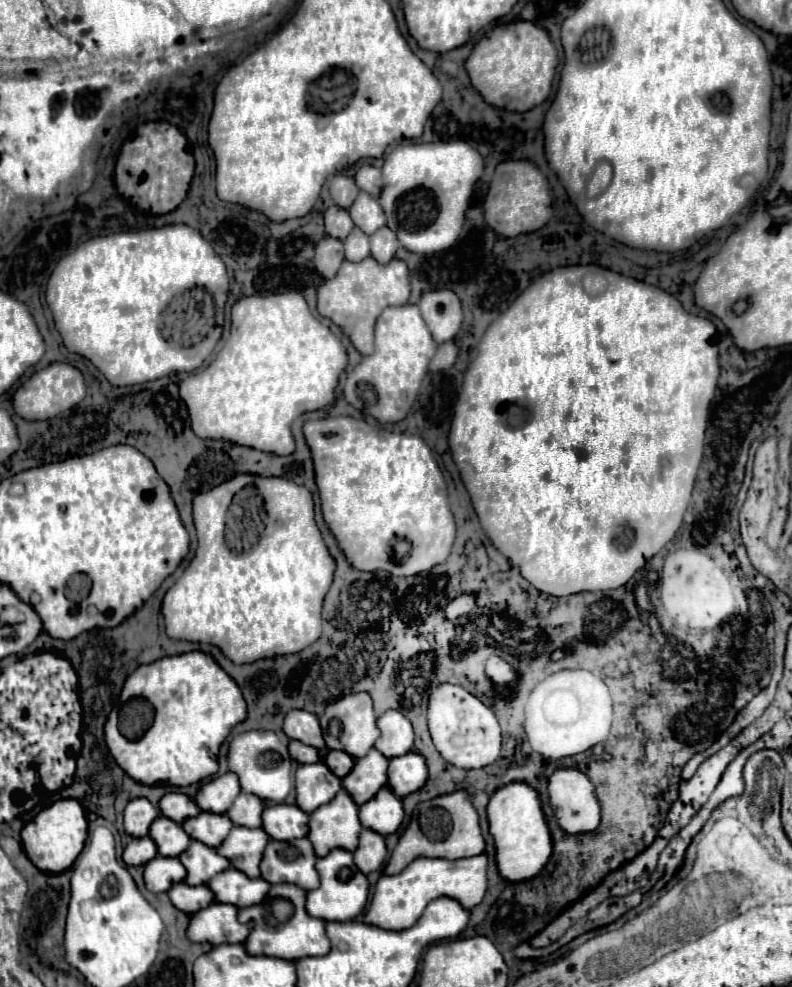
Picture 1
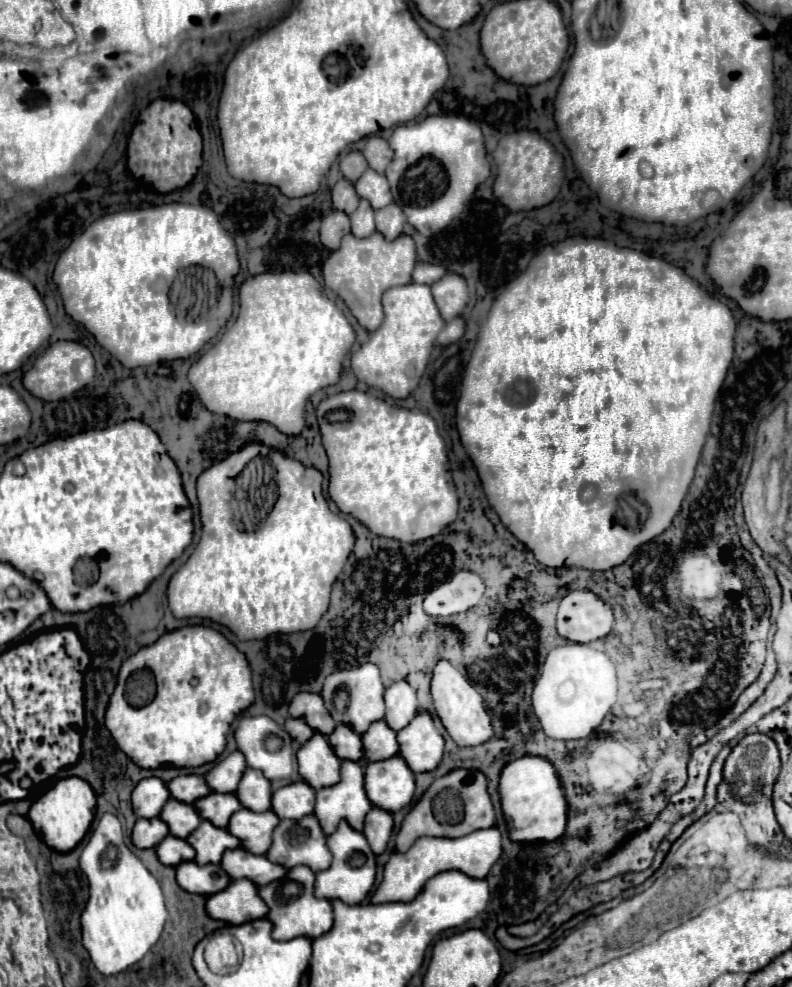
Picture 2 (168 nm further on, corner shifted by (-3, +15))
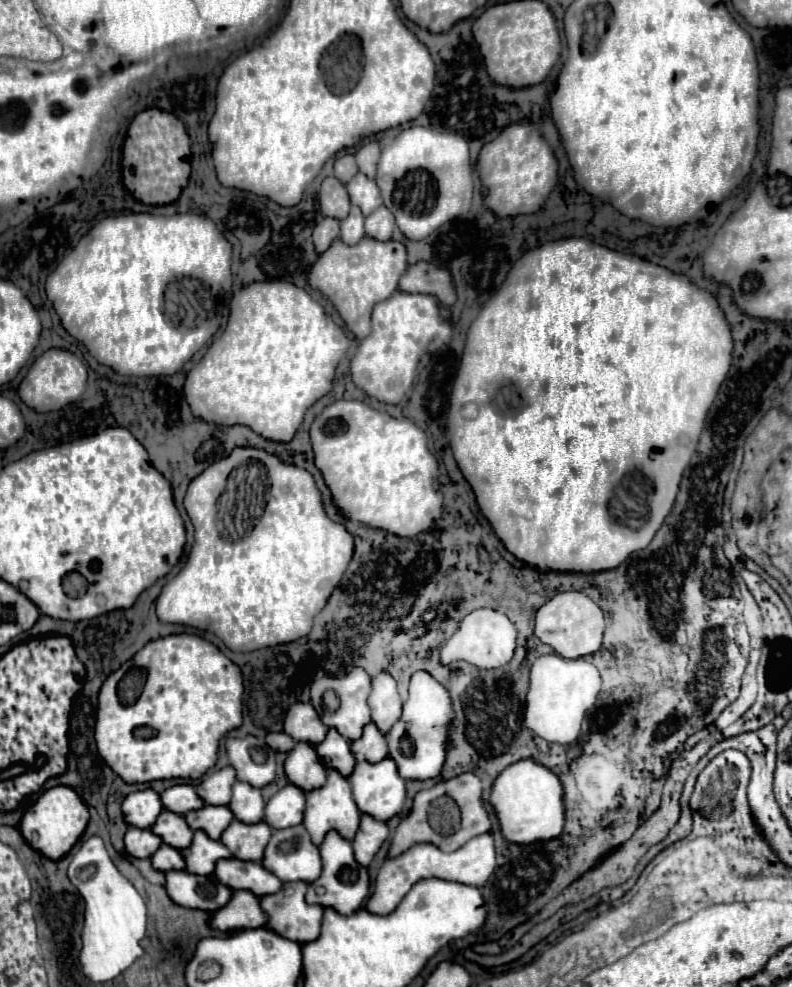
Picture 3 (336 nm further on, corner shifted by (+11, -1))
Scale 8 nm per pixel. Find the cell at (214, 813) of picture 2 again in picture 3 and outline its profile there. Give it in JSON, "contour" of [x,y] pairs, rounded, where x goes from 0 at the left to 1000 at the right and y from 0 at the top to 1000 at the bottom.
{"contour":[[[258,817],[253,821],[237,823],[235,833],[240,835],[240,839],[245,841],[258,841],[268,851],[275,851],[278,845],[288,839],[288,835],[293,833],[295,825],[290,823],[288,817],[280,819],[270,819],[270,817]]]}

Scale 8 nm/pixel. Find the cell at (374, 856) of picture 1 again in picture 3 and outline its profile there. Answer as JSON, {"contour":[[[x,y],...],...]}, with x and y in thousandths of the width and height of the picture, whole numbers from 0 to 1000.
{"contour":[[[457,825],[455,841],[449,843],[449,847],[444,851],[447,867],[452,867],[452,873],[465,877],[487,849],[490,849],[487,833],[480,833],[480,831],[472,831],[465,825]]]}

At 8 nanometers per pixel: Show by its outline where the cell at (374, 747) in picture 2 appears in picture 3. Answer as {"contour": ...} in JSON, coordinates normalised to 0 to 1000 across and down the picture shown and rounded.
{"contour":[[[467,732],[462,734],[460,744],[444,752],[444,762],[449,770],[482,770],[482,766],[490,766],[487,746],[475,738],[472,732]]]}

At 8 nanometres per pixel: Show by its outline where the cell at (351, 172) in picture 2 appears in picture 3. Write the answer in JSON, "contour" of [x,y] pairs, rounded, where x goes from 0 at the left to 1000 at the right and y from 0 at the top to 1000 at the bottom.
{"contour":[[[434,156],[424,162],[422,166],[422,178],[427,178],[427,182],[432,182],[434,186],[447,180],[452,176],[452,168],[449,168],[449,162],[444,156]]]}

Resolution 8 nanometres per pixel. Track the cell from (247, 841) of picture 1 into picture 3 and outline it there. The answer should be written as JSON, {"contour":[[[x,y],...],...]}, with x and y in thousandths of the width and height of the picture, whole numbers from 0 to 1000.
{"contour":[[[293,831],[290,839],[280,843],[280,853],[290,859],[295,869],[303,871],[331,871],[333,859],[341,851],[343,839],[336,833],[308,835],[303,831]]]}

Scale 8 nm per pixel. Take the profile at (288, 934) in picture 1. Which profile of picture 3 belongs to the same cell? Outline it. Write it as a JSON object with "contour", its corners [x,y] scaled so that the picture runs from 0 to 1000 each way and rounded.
{"contour":[[[359,894],[356,902],[348,904],[346,908],[331,908],[331,922],[336,922],[336,926],[341,928],[338,940],[379,956],[386,956],[402,950],[404,936],[407,936],[407,924],[409,924],[409,920],[402,916],[386,916],[384,912],[386,900],[389,900],[386,894]]]}

